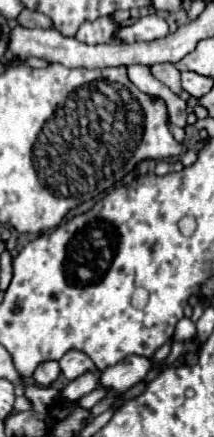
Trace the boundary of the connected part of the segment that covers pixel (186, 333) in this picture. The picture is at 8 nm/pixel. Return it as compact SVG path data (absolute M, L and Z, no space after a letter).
M183 317L183 319L177 323L177 327L175 327L173 339L175 339L175 341L187 341L187 339L193 339L193 337L195 337L195 323L193 323L191 319Z

